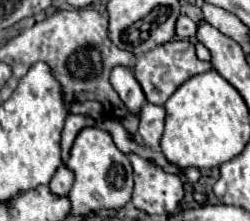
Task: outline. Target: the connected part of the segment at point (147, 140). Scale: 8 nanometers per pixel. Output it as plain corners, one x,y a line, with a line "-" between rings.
147,102
143,104
139,118
141,118
139,122
141,142
151,150
159,150
159,142
163,136
163,124
165,124
165,108

